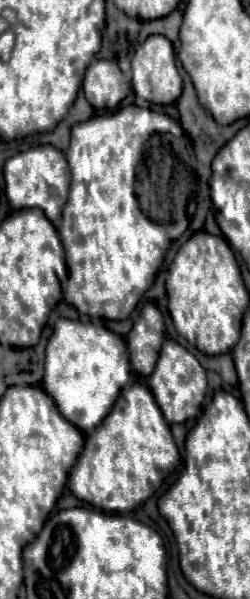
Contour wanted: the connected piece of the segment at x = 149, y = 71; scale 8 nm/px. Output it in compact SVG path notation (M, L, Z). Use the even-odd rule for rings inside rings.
M148 36L132 58L132 86L136 96L154 102L154 104L172 104L178 100L182 92L182 78L176 68L174 60L174 48L168 38L164 36Z

